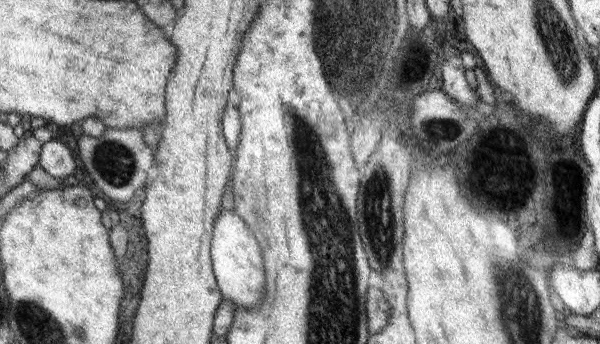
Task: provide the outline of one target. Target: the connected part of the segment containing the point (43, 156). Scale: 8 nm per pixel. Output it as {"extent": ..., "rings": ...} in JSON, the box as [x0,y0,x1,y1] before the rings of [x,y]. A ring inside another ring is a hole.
{"extent":[38,138,76,179],"rings":[[[56,138],[42,143],[38,163],[51,177],[65,179],[75,173],[76,164],[71,150]]]}

